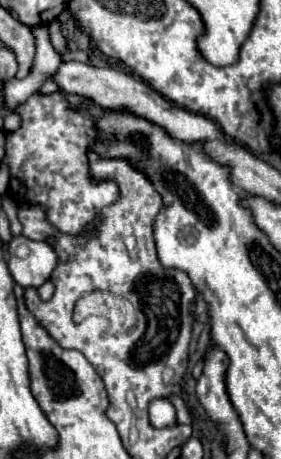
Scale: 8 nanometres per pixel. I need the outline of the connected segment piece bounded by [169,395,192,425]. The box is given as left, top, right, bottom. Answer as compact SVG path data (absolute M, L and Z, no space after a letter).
M173 395L169 400L175 407L176 417L179 420L179 423L190 425L192 423L192 419L190 419L191 415L182 398L178 395Z

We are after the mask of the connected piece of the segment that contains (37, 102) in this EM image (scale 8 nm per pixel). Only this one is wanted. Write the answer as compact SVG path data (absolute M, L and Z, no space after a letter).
M60 92L42 96L32 94L20 108L22 126L14 134L6 134L4 162L10 166L10 186L20 184L24 188L22 202L42 204L48 212L48 220L64 234L80 232L100 208L112 204L118 198L118 188L112 180L94 182L88 178L86 146L94 138L94 120L72 112L66 98Z

